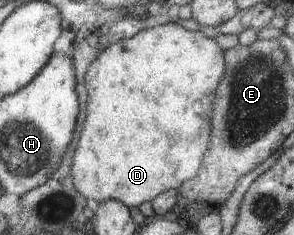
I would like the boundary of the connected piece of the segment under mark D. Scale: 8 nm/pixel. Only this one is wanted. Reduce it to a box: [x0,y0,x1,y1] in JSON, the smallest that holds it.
[72,23,227,208]

